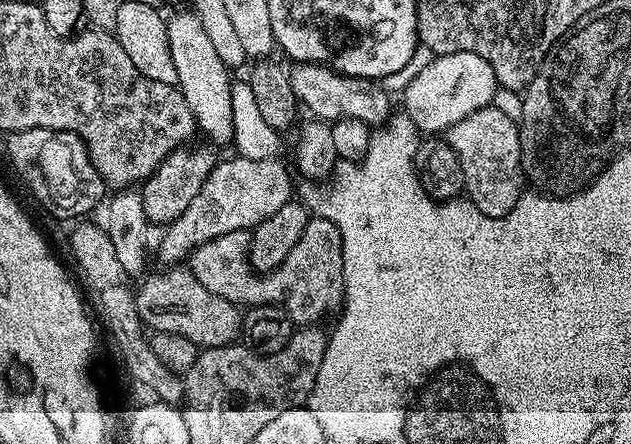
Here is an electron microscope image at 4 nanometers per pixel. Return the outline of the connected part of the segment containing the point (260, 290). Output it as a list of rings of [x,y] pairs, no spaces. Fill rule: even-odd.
[[[318,216],[308,217],[301,240],[293,244],[293,252],[276,270],[261,274],[251,267],[247,250],[251,234],[245,230],[225,232],[189,255],[191,274],[209,292],[217,292],[240,308],[249,306],[280,306],[295,324],[319,324],[326,314],[334,315],[343,304],[343,241],[335,222]],[[191,262],[191,263],[190,263]],[[335,310],[335,311],[334,311]]]

